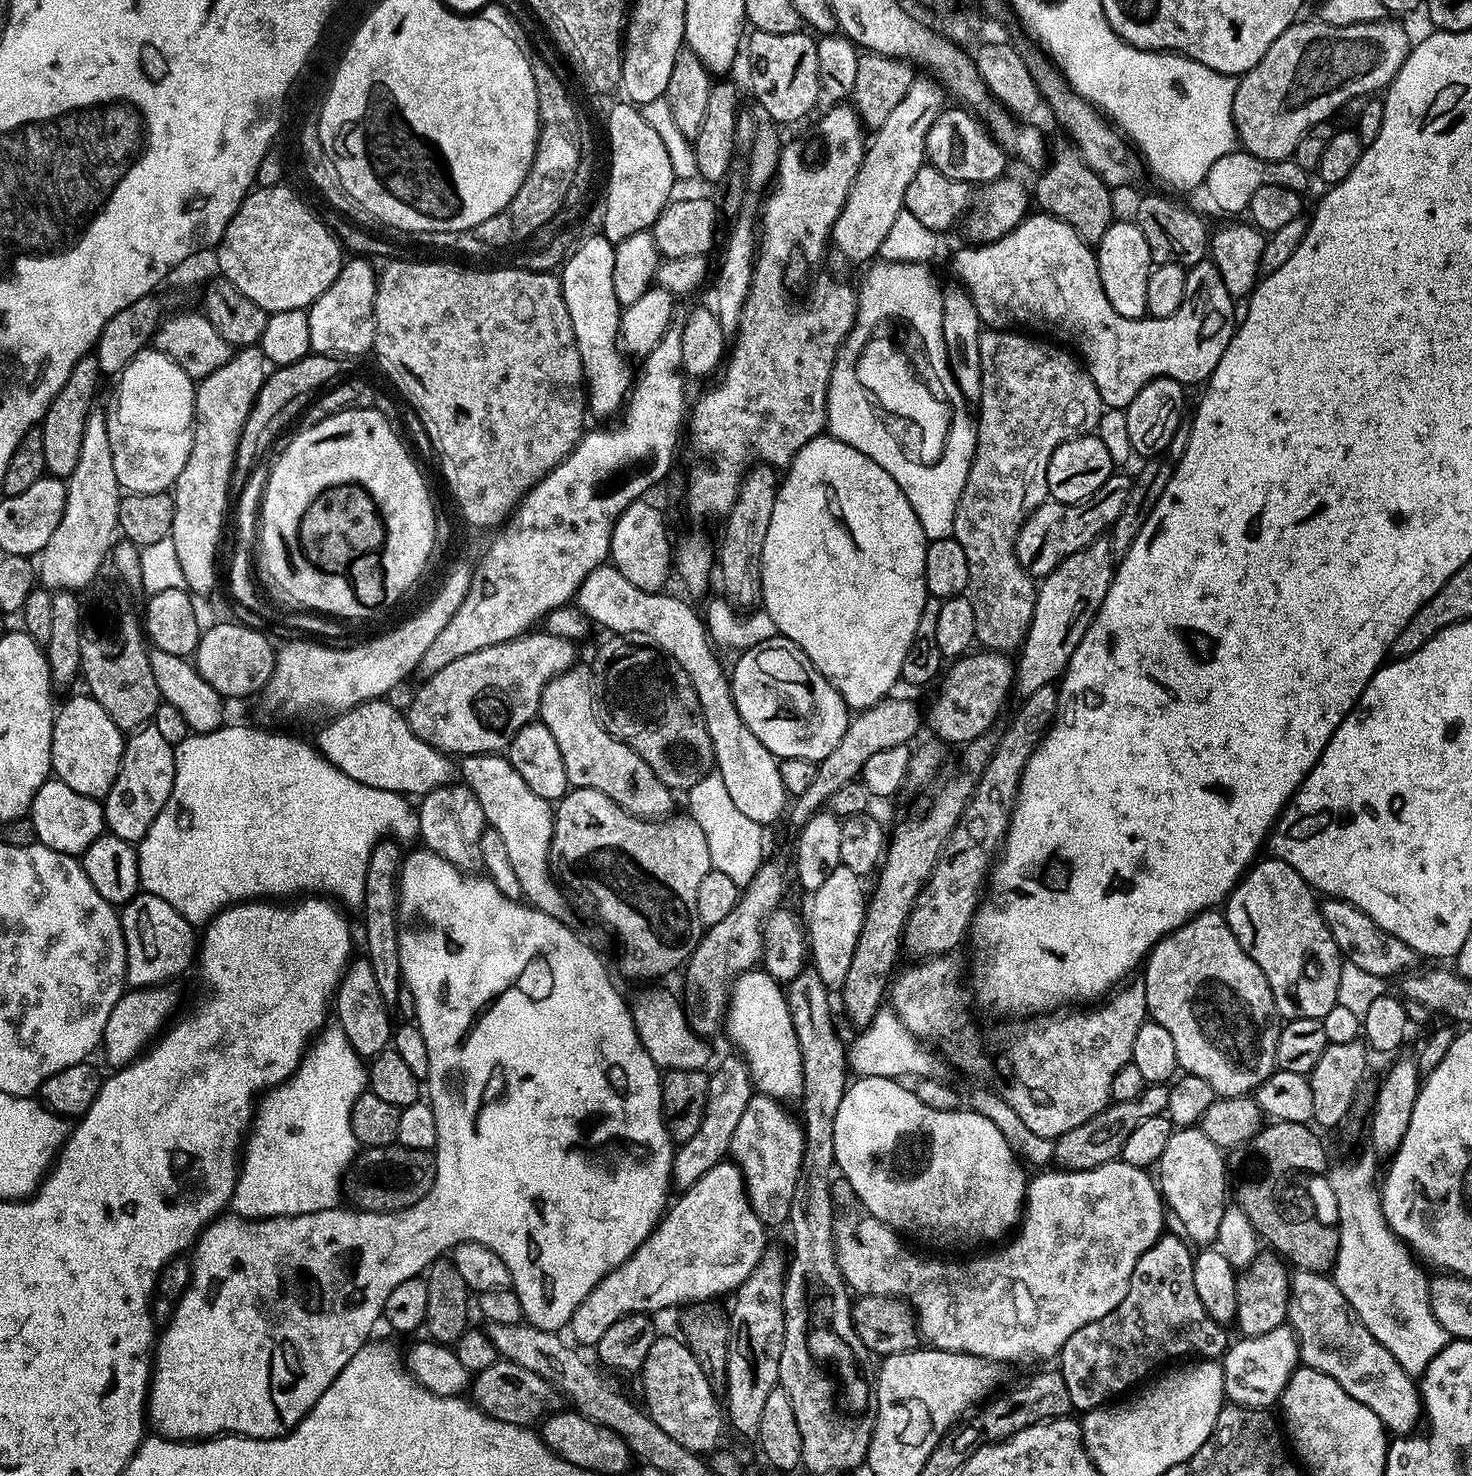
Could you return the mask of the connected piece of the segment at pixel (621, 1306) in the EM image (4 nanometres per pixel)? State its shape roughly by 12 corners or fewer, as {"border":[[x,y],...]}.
{"border":[[740,1167],[688,1185],[567,1327],[735,1293],[769,1247]]}

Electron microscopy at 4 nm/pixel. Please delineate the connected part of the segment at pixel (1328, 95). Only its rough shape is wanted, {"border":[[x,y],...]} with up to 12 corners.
{"border":[[1396,18],[1293,22],[1239,77],[1243,151],[1289,159],[1310,126],[1387,89]]}

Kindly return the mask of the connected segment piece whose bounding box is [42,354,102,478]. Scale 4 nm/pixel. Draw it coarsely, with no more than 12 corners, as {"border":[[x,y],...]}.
{"border":[[83,356],[42,421],[47,475],[78,466],[102,373]]}

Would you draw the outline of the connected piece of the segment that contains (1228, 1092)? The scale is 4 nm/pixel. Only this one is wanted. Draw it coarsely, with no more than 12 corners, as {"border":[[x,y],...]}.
{"border":[[1205,910],[1142,987],[1187,1075],[1242,1096],[1272,1071],[1266,974]]}

